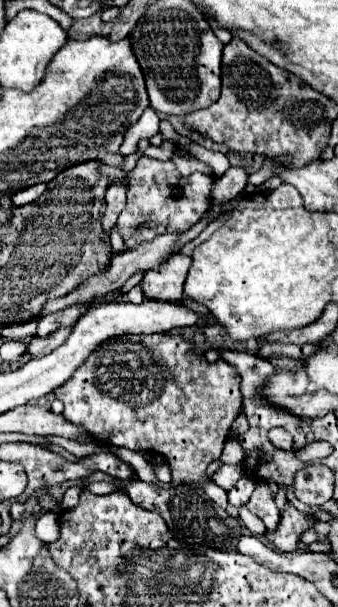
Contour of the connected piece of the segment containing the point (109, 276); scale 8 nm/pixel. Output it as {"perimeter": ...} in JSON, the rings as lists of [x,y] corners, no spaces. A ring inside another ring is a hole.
{"perimeter":[[[164,232],[164,234],[156,236],[154,240],[144,242],[144,244],[140,244],[140,246],[136,246],[136,248],[130,248],[130,250],[126,250],[126,252],[122,252],[122,254],[116,252],[116,254],[112,256],[112,260],[110,260],[110,268],[106,270],[106,274],[94,276],[92,280],[86,280],[80,288],[76,288],[74,292],[70,292],[70,294],[64,296],[64,298],[48,300],[46,306],[44,306],[44,310],[42,310],[42,314],[52,314],[52,312],[58,312],[58,310],[62,310],[62,308],[66,308],[66,306],[72,306],[72,304],[78,304],[78,302],[86,302],[86,300],[90,300],[92,296],[118,290],[118,288],[122,288],[122,284],[124,284],[130,276],[134,276],[136,272],[158,268],[162,262],[166,262],[166,260],[174,254],[174,246],[176,246],[176,242],[180,240],[180,236],[182,236],[182,234],[178,234],[178,232]]]}

